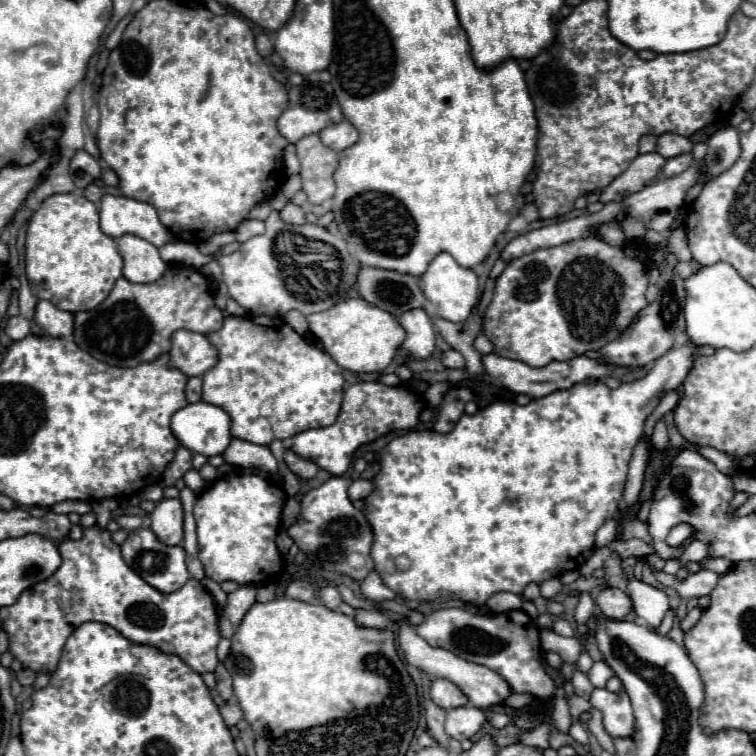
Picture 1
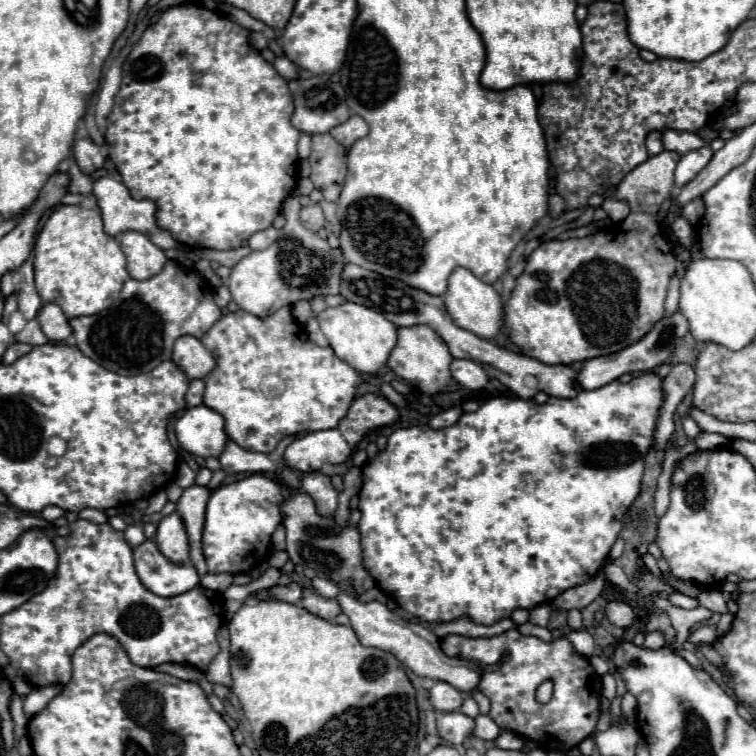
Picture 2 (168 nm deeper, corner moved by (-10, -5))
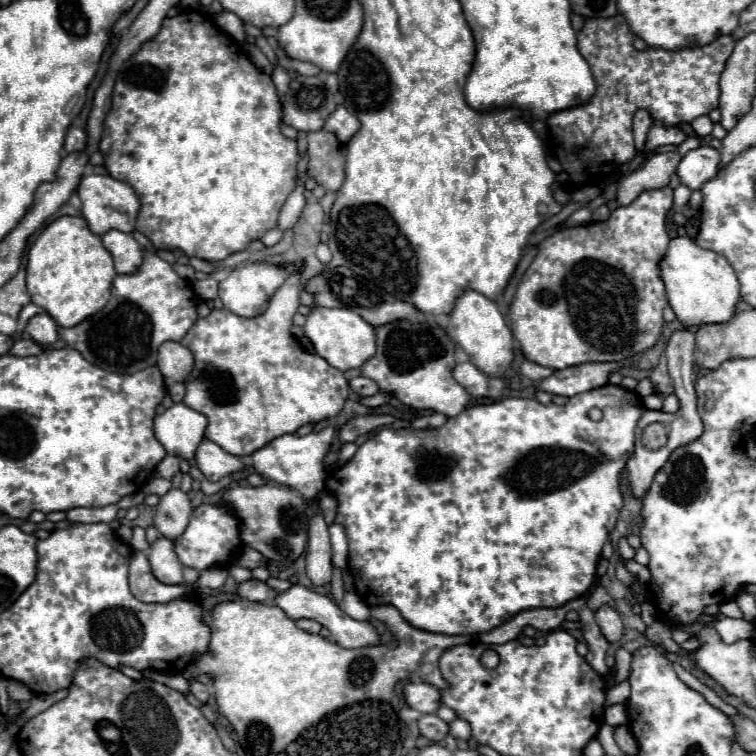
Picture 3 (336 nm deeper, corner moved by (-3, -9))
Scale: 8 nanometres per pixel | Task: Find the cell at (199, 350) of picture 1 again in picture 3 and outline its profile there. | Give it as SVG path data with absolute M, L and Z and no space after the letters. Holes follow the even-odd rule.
M167 341L159 347L157 355L157 367L163 373L163 377L169 381L185 381L185 377L191 371L191 351L183 347L177 341Z

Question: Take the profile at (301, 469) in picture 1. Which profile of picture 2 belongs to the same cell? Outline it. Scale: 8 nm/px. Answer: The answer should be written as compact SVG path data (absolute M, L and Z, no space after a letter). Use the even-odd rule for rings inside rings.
M314 471L314 473L306 473L302 477L302 489L316 501L318 513L320 515L334 515L338 503L338 491L334 489L332 481L328 475Z

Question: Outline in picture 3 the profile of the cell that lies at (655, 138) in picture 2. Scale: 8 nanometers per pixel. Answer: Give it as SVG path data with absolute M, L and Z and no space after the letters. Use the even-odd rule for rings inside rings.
M637 109L633 115L633 135L635 135L635 147L637 151L643 151L643 143L647 139L647 131L651 127L653 119L647 109Z

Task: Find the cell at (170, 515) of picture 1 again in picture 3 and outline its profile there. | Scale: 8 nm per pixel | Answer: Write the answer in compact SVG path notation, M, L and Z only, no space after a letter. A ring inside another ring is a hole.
M157 539L149 547L149 563L153 575L165 585L181 585L183 583L183 565L179 563L173 543L169 539Z

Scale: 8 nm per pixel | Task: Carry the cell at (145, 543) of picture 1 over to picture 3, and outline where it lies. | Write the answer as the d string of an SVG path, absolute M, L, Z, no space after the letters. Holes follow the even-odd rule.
M135 551L129 565L129 587L131 593L143 603L171 603L187 597L191 589L187 585L165 585L155 579L145 553Z

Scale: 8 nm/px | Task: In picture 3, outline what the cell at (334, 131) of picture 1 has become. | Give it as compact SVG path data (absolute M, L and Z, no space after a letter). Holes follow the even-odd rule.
M339 105L325 119L325 127L323 129L335 133L341 143L347 143L351 139L351 135L355 135L355 131L359 131L359 119L355 119L355 115L351 115L343 105Z

